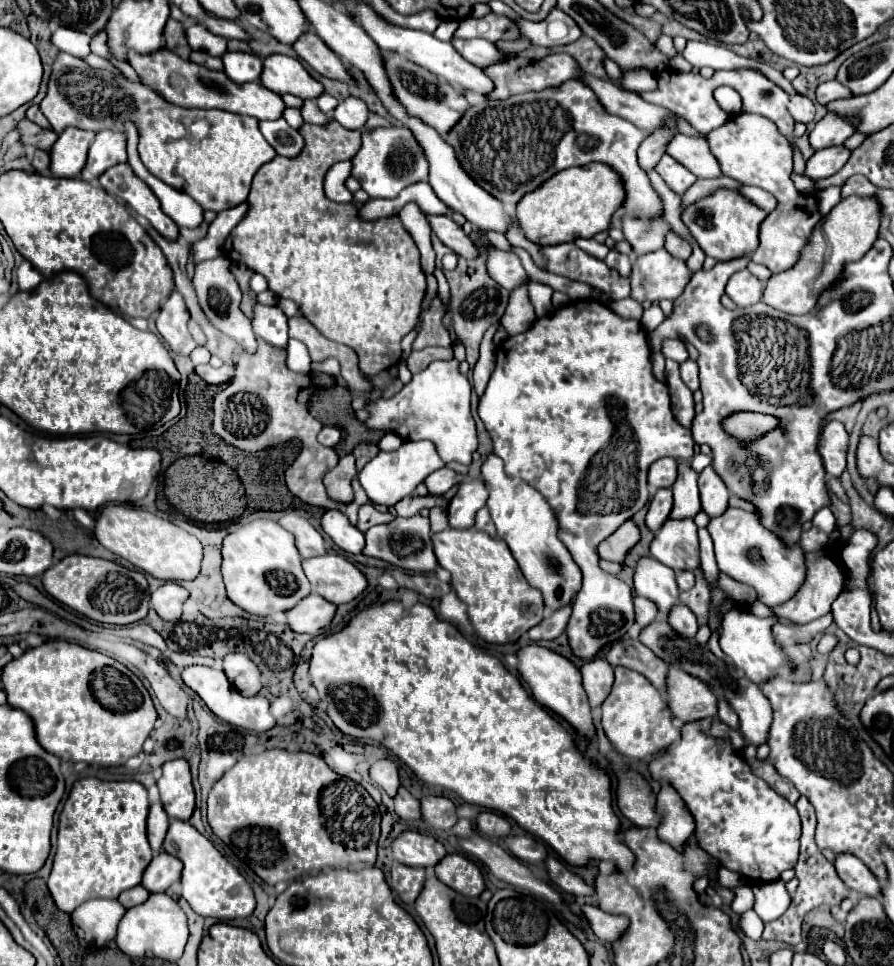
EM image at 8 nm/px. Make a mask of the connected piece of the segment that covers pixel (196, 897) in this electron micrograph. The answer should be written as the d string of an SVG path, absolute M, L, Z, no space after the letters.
M171 820L163 842L163 850L171 856L177 856L183 862L181 896L199 916L213 916L217 920L235 920L247 918L255 910L255 896L247 880L189 822Z

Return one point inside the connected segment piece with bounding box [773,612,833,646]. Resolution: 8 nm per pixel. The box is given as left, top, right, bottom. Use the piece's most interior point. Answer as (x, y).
(786, 636)

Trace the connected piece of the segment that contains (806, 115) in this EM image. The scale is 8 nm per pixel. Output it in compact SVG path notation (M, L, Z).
M791 94L787 110L789 110L789 114L793 116L795 122L809 124L815 118L815 104L813 104L813 100L809 100L803 94Z

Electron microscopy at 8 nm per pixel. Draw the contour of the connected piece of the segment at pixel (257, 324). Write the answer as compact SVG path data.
M255 306L253 332L273 346L287 346L287 316L279 306Z

